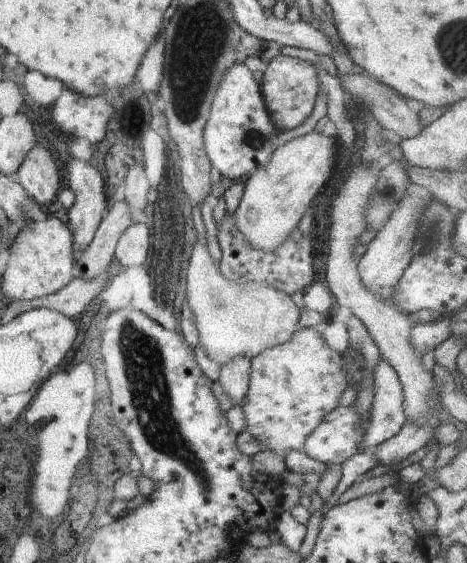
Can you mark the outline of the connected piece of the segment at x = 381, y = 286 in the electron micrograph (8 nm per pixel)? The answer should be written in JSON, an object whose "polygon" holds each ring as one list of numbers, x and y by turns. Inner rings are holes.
{"polygon":[[411,184,409,192,401,200,399,208,387,220,387,223,376,233,374,239,368,244,368,249,357,262,357,271,362,284,370,289,377,297,398,308,395,301,395,292,403,272,410,264,413,255,413,242,417,229,419,214,423,211,430,199,436,199,428,191,427,185,419,186]]}

